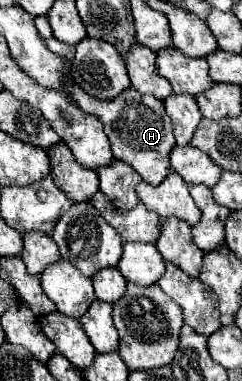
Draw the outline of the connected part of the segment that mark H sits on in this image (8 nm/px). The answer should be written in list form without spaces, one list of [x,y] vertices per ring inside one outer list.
[[[74,83],[68,85],[68,91],[74,95],[84,113],[90,113],[100,119],[116,159],[134,167],[150,185],[160,185],[166,179],[166,175],[170,173],[170,151],[176,147],[176,139],[172,133],[172,121],[166,115],[162,101],[154,99],[152,95],[140,97],[138,91],[134,91],[132,87],[122,91],[122,95],[118,95],[110,103],[90,99],[90,95],[86,95]]]

